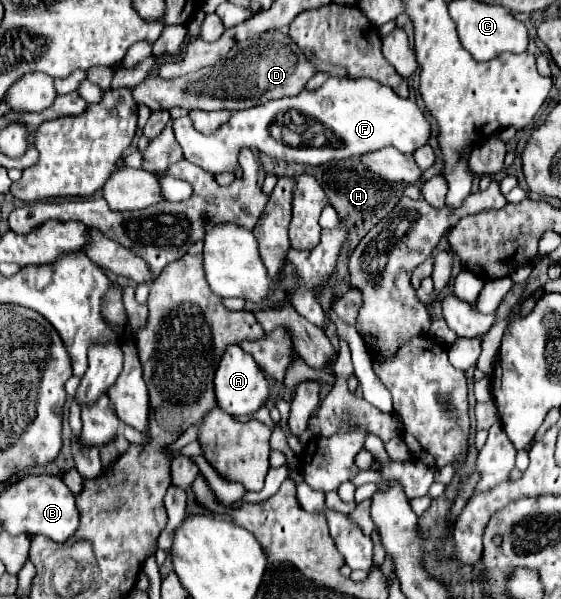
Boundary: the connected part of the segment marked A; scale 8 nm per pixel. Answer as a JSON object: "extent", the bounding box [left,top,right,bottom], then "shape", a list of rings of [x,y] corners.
{"extent":[214,344,268,416],"shape":[[[230,344],[218,364],[218,370],[214,374],[214,394],[216,404],[220,410],[226,410],[230,416],[244,416],[250,412],[256,412],[268,398],[268,380],[264,372],[258,368],[254,358],[246,354],[238,344]]]}

